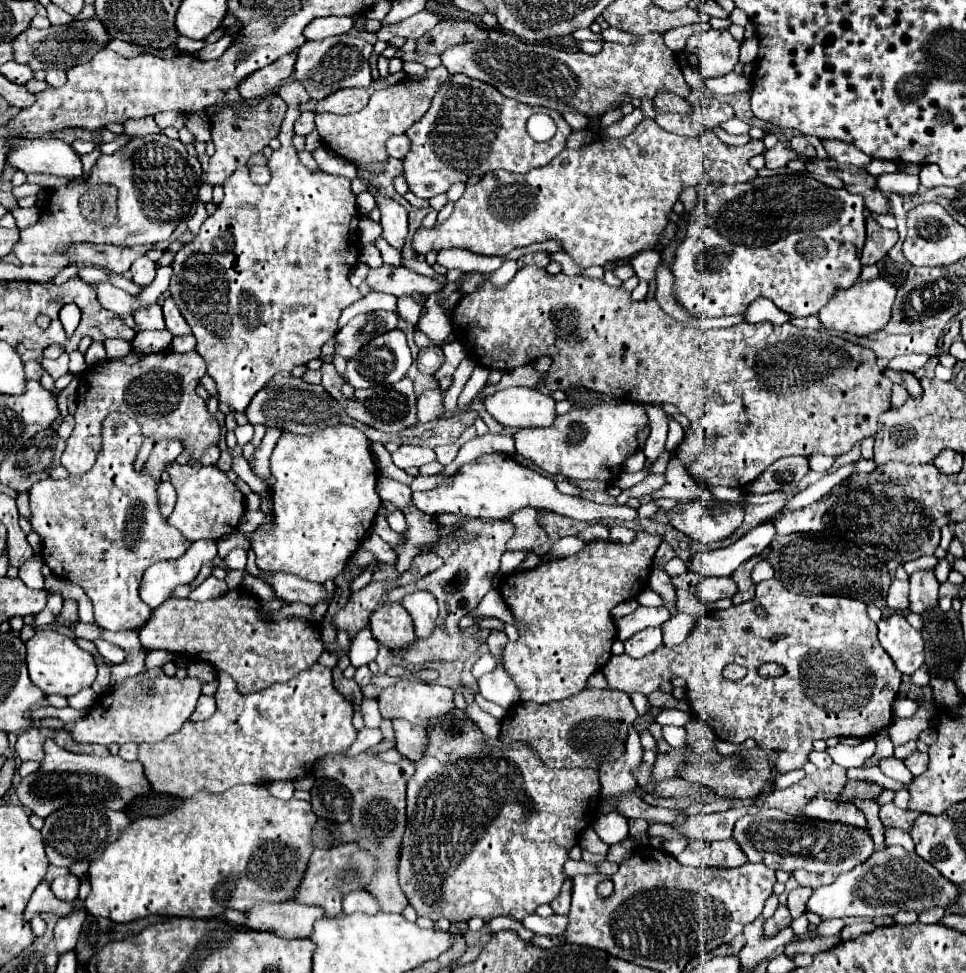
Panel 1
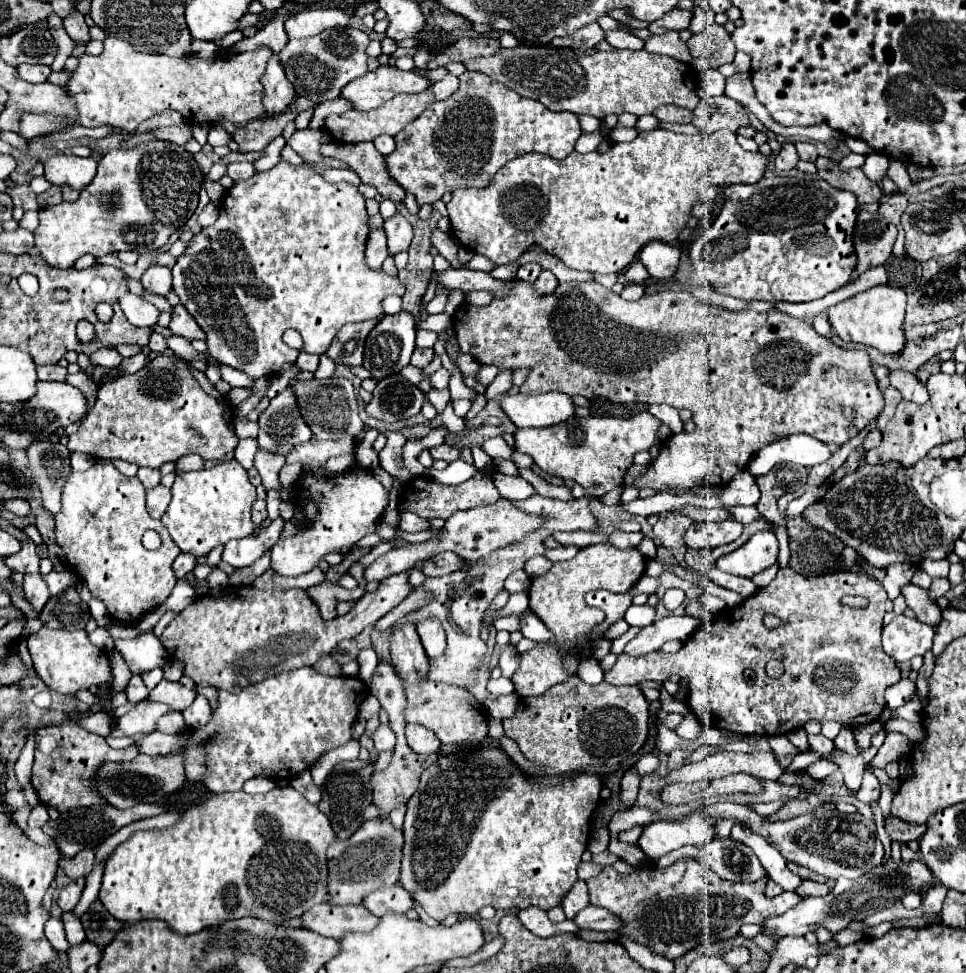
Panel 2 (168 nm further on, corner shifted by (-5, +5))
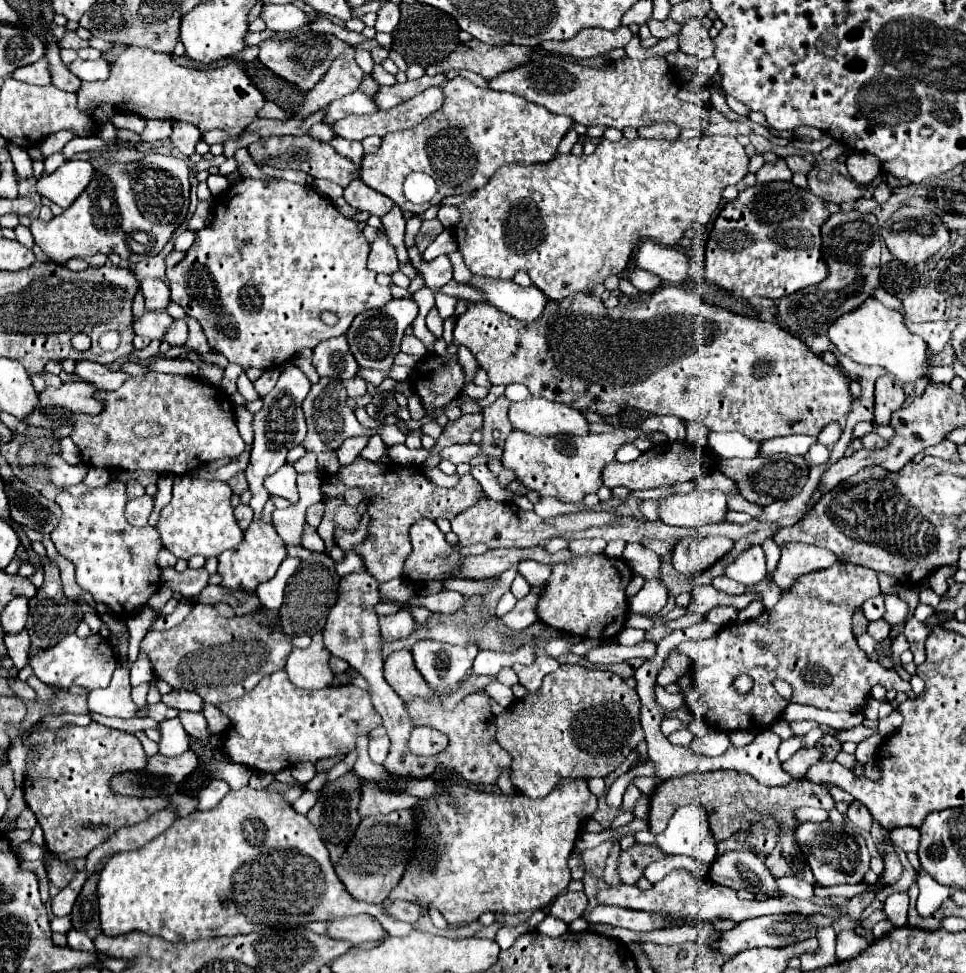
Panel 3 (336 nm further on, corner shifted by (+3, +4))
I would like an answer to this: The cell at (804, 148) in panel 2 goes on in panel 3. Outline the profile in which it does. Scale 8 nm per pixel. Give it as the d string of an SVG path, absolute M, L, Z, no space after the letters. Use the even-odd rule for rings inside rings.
M788 155L788 157L786 157L786 163L788 163L788 167L790 167L792 171L808 173L808 171L812 169L812 165L810 165L804 157L800 157L800 155Z

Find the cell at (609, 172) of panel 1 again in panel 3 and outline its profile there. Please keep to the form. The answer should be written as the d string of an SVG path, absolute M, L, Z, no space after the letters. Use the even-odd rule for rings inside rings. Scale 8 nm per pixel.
M698 135L690 141L658 141L634 139L620 141L602 139L592 155L560 155L550 163L506 163L492 179L458 207L460 221L452 235L466 267L474 275L512 279L516 271L526 271L532 283L546 293L548 299L562 299L570 293L590 293L608 275L620 275L636 245L642 239L658 241L674 247L692 223L706 225L716 213L726 185L738 185L748 175L748 155L744 147L730 135Z

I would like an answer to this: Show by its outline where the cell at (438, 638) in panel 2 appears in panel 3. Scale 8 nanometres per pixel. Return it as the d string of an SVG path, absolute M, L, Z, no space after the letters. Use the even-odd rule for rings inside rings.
M420 639L412 647L412 655L422 677L436 691L436 687L448 687L458 683L472 669L478 647L448 647L440 641Z

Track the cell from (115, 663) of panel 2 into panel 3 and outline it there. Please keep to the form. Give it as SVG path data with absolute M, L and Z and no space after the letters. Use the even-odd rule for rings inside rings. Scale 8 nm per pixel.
M130 661L126 665L118 665L112 681L106 689L94 689L88 693L88 709L102 713L102 715L114 715L114 717L136 717L136 705L130 697L130 679L128 669Z

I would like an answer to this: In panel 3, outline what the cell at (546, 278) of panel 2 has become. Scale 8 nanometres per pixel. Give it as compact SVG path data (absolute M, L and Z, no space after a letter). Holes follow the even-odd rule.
M472 275L468 285L484 293L486 301L498 307L500 311L528 323L538 319L540 313L544 311L544 305L548 303L544 299L544 293L536 285L522 287L514 283L512 279L502 281L502 279L488 279L482 275L480 277Z

